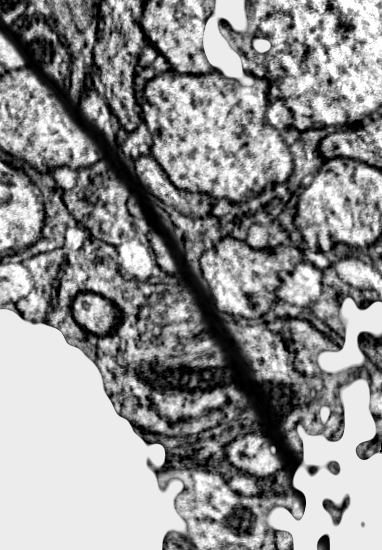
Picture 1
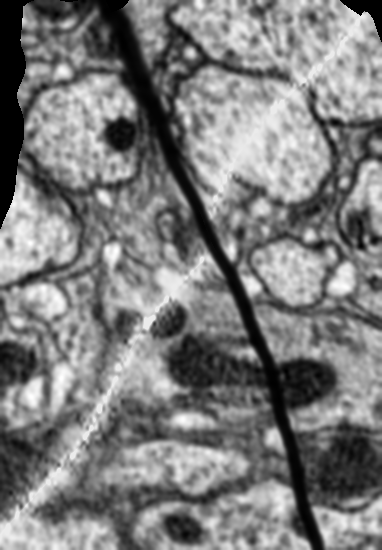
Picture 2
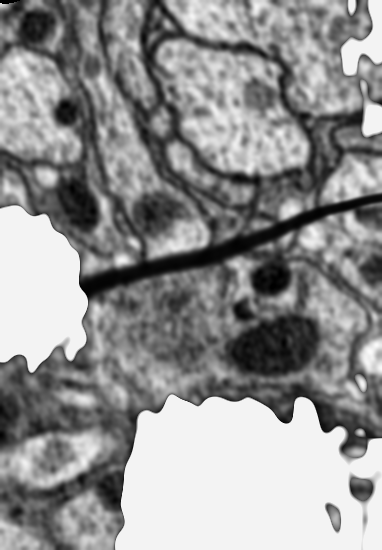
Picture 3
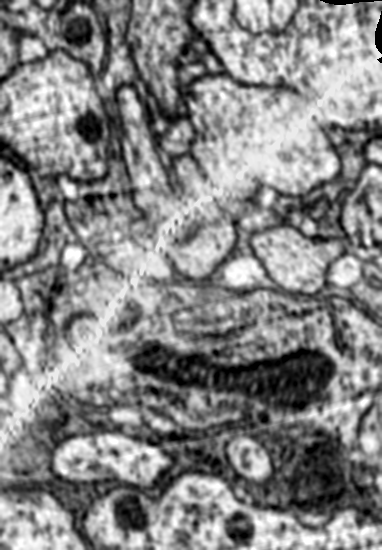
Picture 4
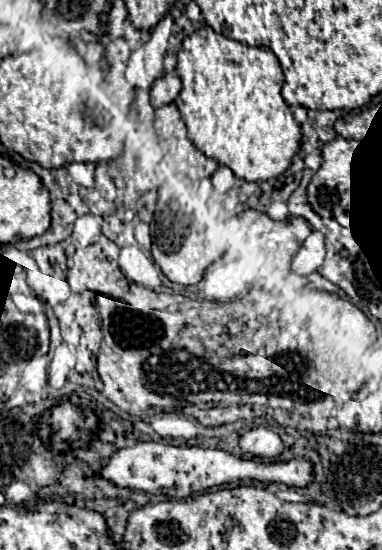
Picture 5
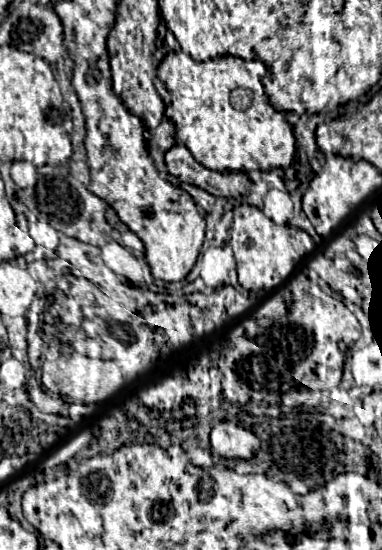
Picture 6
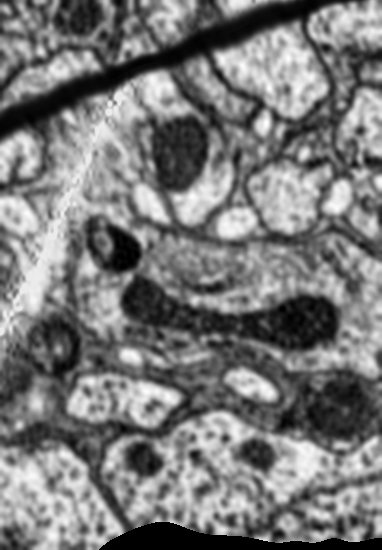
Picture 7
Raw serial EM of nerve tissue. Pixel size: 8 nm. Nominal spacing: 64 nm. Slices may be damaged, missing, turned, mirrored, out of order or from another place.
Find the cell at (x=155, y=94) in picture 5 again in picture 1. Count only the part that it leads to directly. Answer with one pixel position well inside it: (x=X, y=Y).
(x=138, y=143)

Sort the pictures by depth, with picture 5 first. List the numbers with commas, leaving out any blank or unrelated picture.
5, 2, 7, 4, 1, 3, 6

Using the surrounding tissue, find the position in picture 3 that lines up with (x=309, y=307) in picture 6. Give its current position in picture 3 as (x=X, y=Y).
(x=323, y=302)

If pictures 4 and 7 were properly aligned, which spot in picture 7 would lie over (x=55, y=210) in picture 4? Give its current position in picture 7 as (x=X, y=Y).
(x=51, y=129)

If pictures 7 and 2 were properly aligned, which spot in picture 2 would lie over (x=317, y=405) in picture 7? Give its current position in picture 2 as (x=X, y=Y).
(x=323, y=464)

